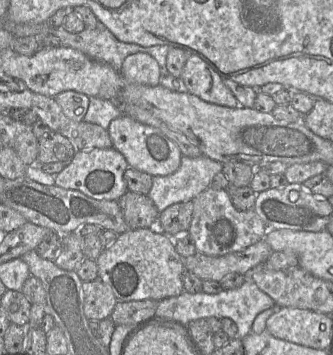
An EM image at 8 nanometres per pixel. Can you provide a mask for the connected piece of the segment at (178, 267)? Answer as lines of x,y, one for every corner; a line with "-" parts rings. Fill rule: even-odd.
154,228
129,229
96,259
98,279
108,285
118,302
153,299
161,301
182,294
184,258
175,250
172,237

